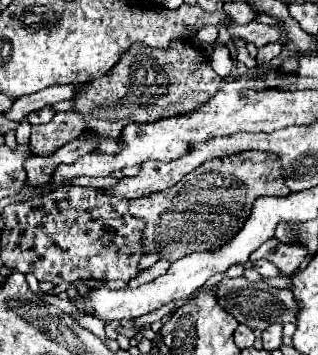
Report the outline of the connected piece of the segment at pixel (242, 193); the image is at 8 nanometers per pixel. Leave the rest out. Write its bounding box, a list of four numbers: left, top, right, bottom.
[129,152,291,262]

